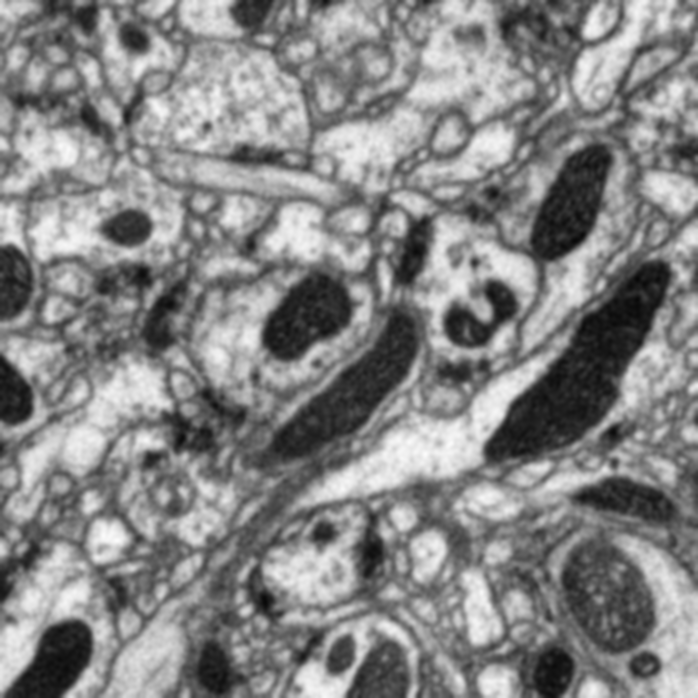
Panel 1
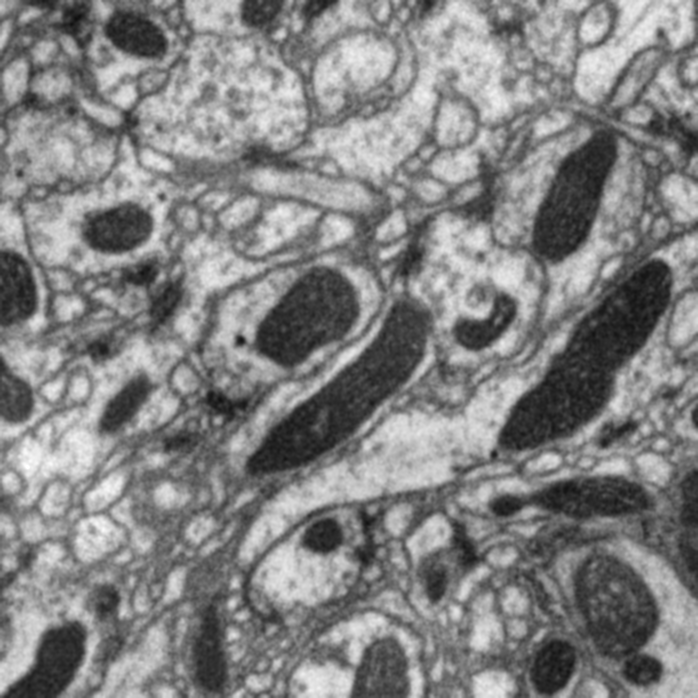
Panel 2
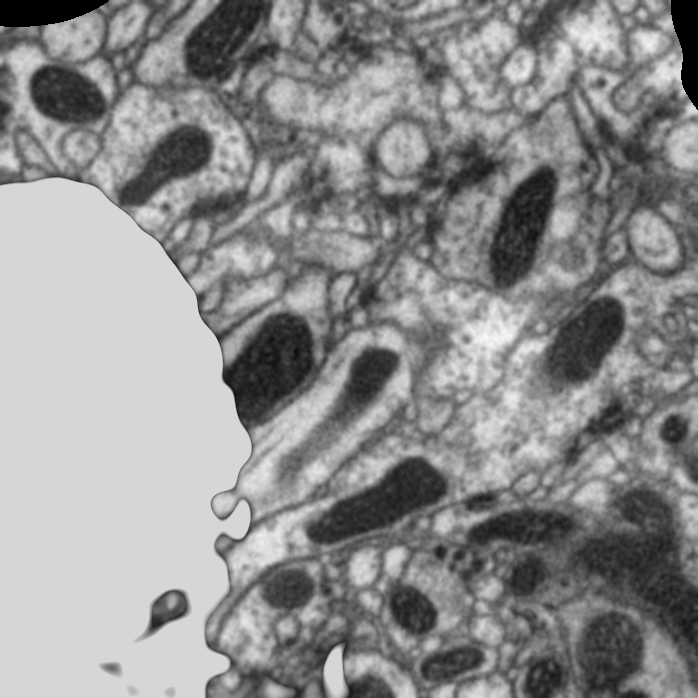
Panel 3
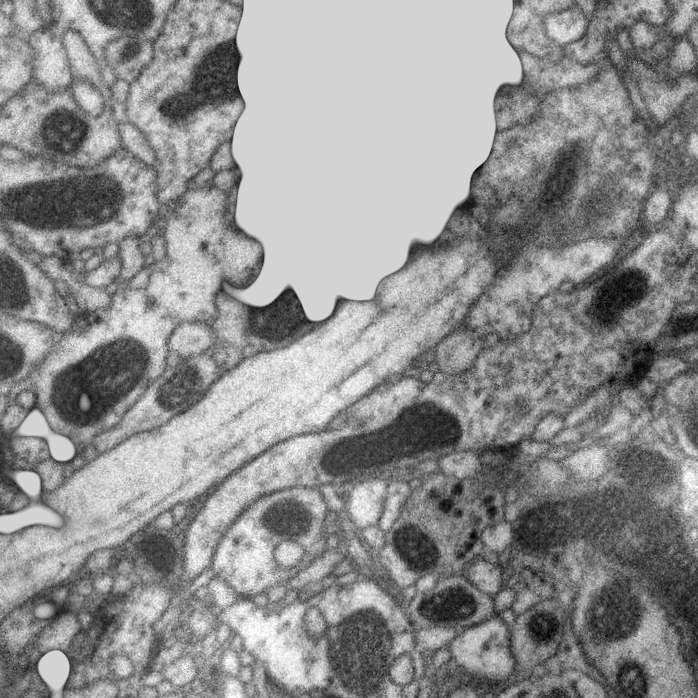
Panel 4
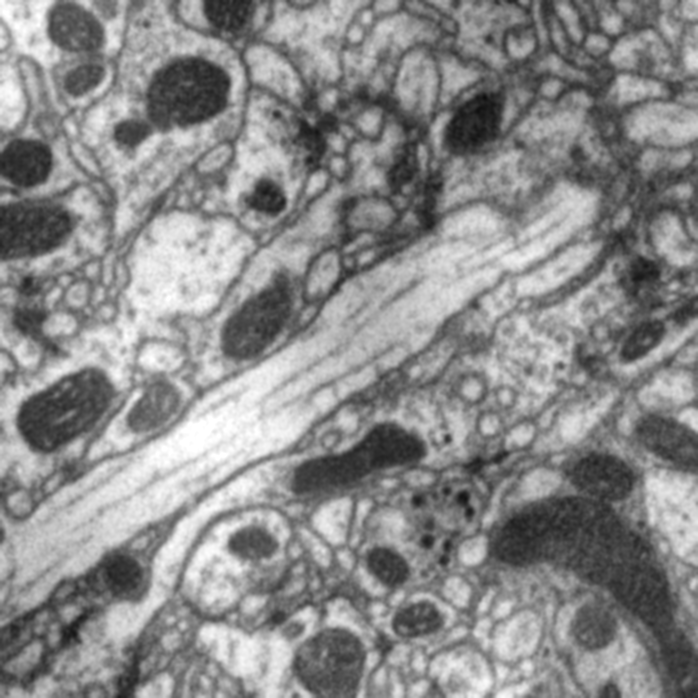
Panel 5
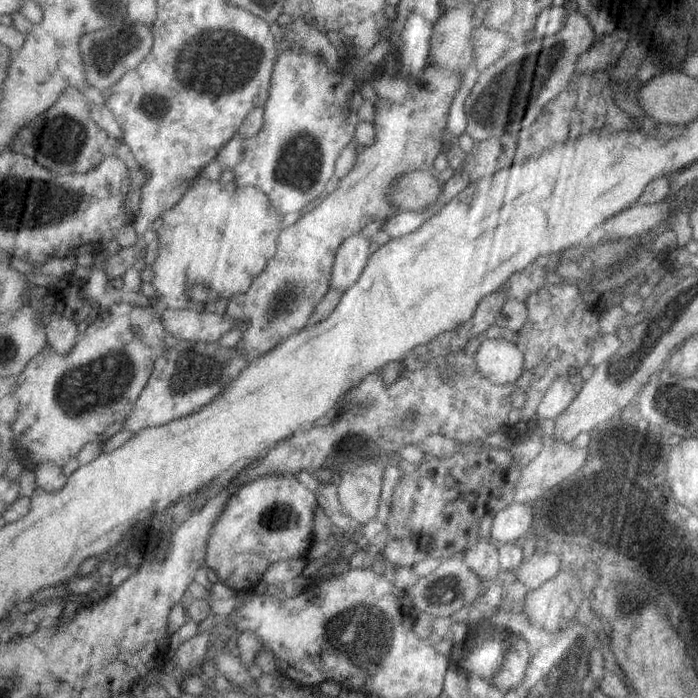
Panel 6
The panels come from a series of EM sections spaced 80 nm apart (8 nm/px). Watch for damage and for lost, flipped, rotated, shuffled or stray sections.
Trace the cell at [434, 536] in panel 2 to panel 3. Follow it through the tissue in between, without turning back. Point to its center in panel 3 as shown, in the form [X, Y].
[395, 559]

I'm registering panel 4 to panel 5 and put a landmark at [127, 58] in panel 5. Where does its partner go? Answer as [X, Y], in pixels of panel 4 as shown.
[169, 32]

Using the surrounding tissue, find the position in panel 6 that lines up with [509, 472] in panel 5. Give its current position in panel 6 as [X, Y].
[541, 445]

